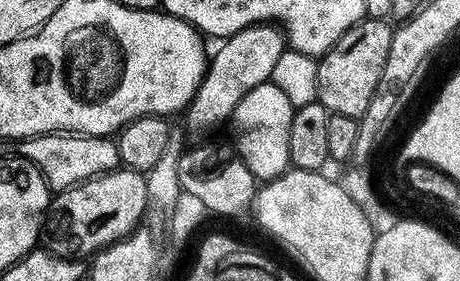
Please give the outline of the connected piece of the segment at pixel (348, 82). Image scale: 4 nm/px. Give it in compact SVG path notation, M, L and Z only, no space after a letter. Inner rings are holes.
M362 20L333 50L329 50L319 60L318 103L324 104L333 116L344 116L362 121L364 114L381 86L381 74L385 74L385 62L389 62L389 50L393 50L395 28L386 20Z

